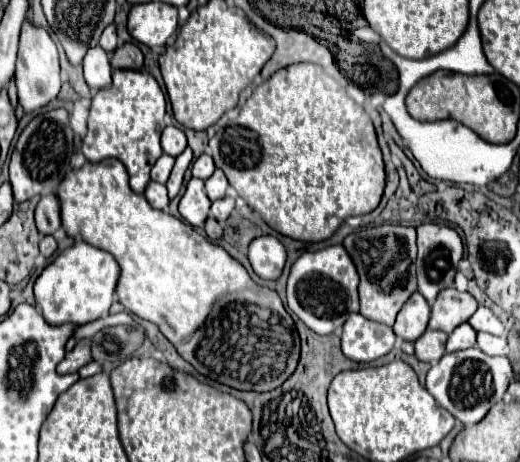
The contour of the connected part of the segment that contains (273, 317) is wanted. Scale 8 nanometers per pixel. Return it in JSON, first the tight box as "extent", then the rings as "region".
{"extent":[55,158,299,392],"region":[[[117,158],[85,162],[81,168],[69,170],[61,186],[57,186],[55,196],[61,208],[61,226],[67,236],[81,238],[115,256],[121,268],[115,288],[119,302],[139,318],[157,324],[163,336],[197,372],[231,388],[255,392],[273,390],[293,374],[299,360],[297,330],[277,292],[255,284],[235,258],[203,238],[189,224],[163,210],[151,208],[145,196],[129,188],[127,170]]]}

